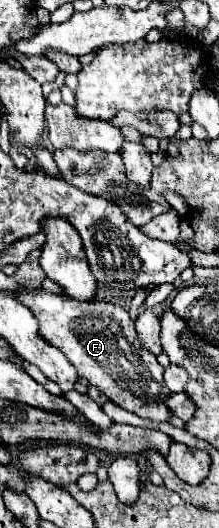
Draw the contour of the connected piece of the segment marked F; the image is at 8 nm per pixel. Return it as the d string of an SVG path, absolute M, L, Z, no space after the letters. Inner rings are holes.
M43 289L33 293L17 291L17 297L21 297L21 303L25 303L39 319L41 337L61 349L89 385L101 389L115 405L139 415L141 419L161 423L173 417L167 407L171 393L163 383L163 367L157 357L141 345L135 325L123 307L103 301L83 303Z

